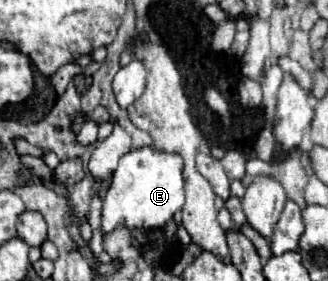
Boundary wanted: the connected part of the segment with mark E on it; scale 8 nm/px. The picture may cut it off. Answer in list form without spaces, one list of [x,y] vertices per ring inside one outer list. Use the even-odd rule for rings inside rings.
[[[142,146],[126,152],[120,158],[118,168],[112,176],[112,186],[104,198],[102,210],[102,232],[112,232],[120,222],[126,222],[128,228],[136,230],[138,242],[144,242],[142,230],[164,226],[186,200],[184,194],[184,160],[176,152],[162,152],[154,146]]]

